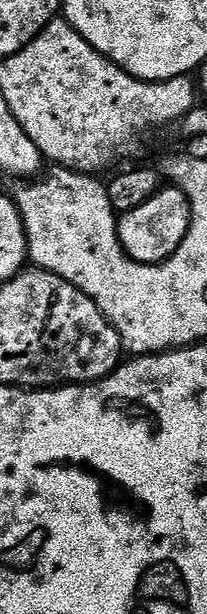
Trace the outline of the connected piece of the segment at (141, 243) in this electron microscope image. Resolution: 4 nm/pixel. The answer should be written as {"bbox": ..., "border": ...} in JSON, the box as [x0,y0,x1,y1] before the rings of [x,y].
{"bbox":[118,185,190,266],"border":[[[163,185],[140,208],[132,208],[132,212],[121,215],[118,219],[118,239],[126,255],[134,262],[143,262],[156,266],[166,262],[176,248],[188,236],[190,227],[190,201],[188,196],[177,185]]]}

